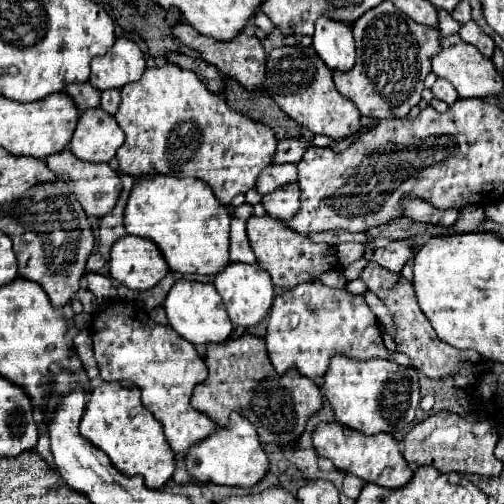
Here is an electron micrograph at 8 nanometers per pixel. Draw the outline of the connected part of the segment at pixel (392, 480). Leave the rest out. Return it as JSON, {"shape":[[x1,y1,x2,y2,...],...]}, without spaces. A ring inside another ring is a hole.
{"shape":[[338,422,320,424,320,428,316,428,316,432,314,432,314,448,316,448,318,456,332,460,336,470,354,474,364,482,378,484,378,486,384,486,390,490,406,486,414,476,412,466,400,454,398,442,394,440,394,436,388,436,388,434,364,436,362,432,352,432,352,428,344,428]]}

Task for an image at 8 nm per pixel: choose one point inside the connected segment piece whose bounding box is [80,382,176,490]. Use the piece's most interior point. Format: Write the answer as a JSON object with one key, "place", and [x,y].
{"place":[115,421]}

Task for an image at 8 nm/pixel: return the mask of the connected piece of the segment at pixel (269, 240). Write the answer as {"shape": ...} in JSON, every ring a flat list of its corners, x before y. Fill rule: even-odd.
{"shape":[[270,216,248,218,248,238,250,238,250,246,256,254,258,264,266,272,270,272,274,286,284,288,284,290,290,290,290,288,310,282,310,280,318,280,324,272,340,268,334,246,314,244,310,238,304,238,304,236,288,230,288,226,284,222,270,218]]}

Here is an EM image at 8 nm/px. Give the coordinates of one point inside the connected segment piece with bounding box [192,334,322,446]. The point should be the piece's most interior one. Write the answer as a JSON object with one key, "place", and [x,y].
{"place":[241,379]}

